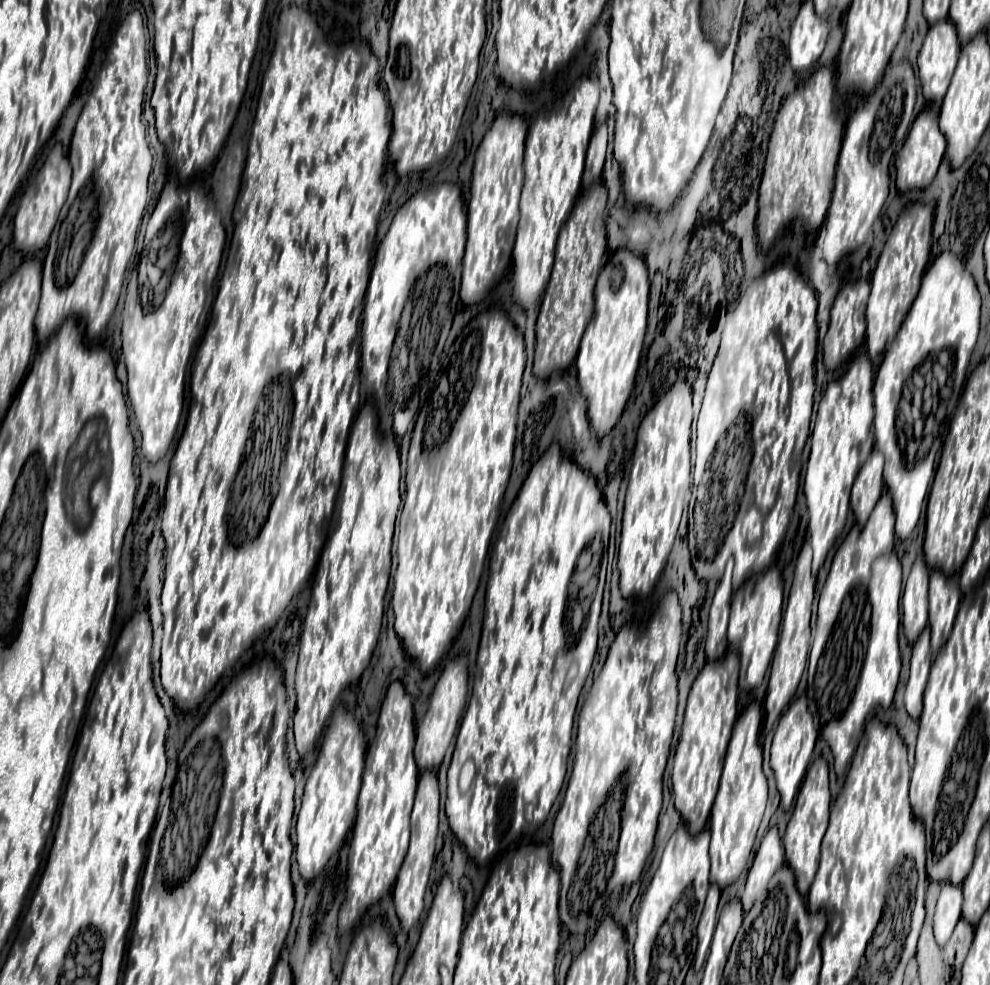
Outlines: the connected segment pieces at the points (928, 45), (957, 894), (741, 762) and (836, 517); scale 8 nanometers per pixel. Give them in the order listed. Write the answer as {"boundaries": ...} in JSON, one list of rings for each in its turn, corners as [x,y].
{"boundaries":[[[[938,20],[930,26],[922,50],[918,54],[918,74],[922,84],[922,94],[928,102],[940,104],[950,78],[954,74],[954,66],[958,62],[958,34],[954,30],[954,22]]],[[[950,880],[940,882],[942,890],[936,904],[934,914],[934,936],[940,946],[944,946],[962,916],[962,888],[958,884],[952,884]]],[[[750,702],[742,710],[742,714],[738,716],[732,728],[732,738],[726,750],[718,794],[716,794],[712,812],[710,812],[710,834],[712,834],[710,880],[716,882],[720,888],[732,884],[746,870],[746,862],[752,854],[754,836],[760,826],[766,800],[768,800],[766,776],[762,772],[760,726],[762,726],[762,708],[758,702]]],[[[858,354],[848,362],[846,372],[828,384],[816,412],[812,430],[810,458],[804,478],[804,494],[810,512],[810,542],[814,550],[814,574],[824,564],[828,550],[844,528],[849,510],[854,478],[868,458],[874,443],[874,404],[872,404],[874,370],[866,354]]]]}

